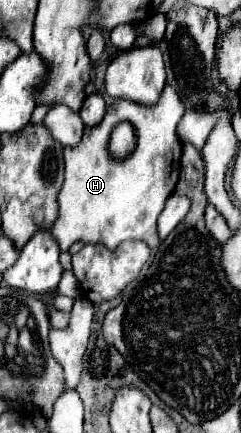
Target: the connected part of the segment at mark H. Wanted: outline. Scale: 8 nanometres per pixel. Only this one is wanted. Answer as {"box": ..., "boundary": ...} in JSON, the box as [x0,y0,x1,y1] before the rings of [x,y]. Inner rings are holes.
{"box":[51,86,185,250],"boundary":[[[165,86],[163,94],[161,94],[161,98],[159,98],[159,102],[157,102],[155,106],[151,106],[151,108],[135,108],[135,106],[131,104],[131,118],[123,118],[123,116],[119,116],[119,110],[113,106],[113,108],[109,108],[109,110],[105,112],[105,118],[101,120],[99,126],[95,126],[95,128],[85,128],[83,138],[81,138],[81,142],[79,142],[75,148],[65,148],[65,150],[63,150],[63,160],[65,160],[65,180],[63,180],[63,186],[61,186],[59,196],[57,196],[59,216],[57,216],[57,220],[55,220],[53,228],[51,228],[51,234],[53,234],[53,238],[59,242],[61,250],[69,250],[69,246],[71,246],[73,242],[77,242],[77,240],[81,240],[81,242],[85,242],[85,244],[89,244],[89,242],[91,242],[91,244],[103,244],[103,246],[107,246],[109,250],[117,248],[121,242],[127,242],[127,240],[141,240],[141,242],[145,242],[149,248],[157,248],[157,244],[159,244],[159,236],[157,236],[157,216],[161,214],[161,210],[163,210],[163,206],[165,206],[165,200],[173,194],[175,184],[177,184],[177,180],[179,180],[181,142],[179,142],[179,138],[177,138],[177,134],[175,134],[175,128],[177,128],[177,122],[181,120],[183,112],[185,112],[185,108],[183,108],[183,102],[179,100],[179,94],[177,94],[171,86]],[[121,118],[123,118],[123,120],[131,120],[131,124],[133,124],[133,130],[135,130],[135,148],[133,148],[133,152],[127,154],[125,158],[115,158],[115,156],[109,152],[109,140],[111,140],[111,132],[113,132],[113,128],[115,128],[119,122],[123,122]]]}

